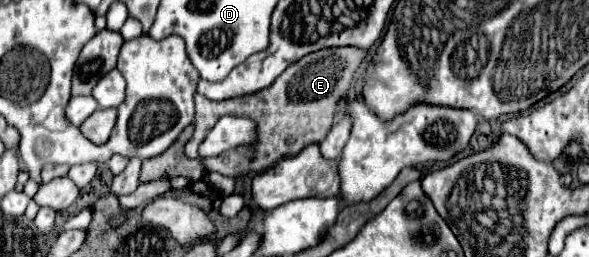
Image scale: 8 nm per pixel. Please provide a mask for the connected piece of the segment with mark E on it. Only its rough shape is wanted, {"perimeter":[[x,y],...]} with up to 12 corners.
{"perimeter":[[367,51],[305,55],[255,95],[195,95],[189,157],[223,115],[257,123],[255,151],[205,159],[227,177],[263,173],[323,141]]}

